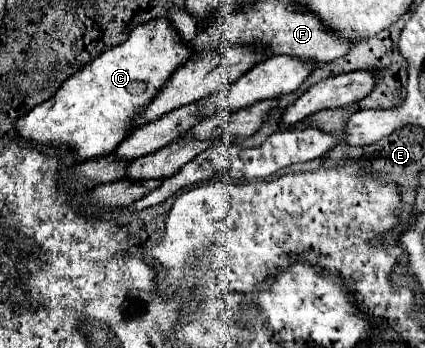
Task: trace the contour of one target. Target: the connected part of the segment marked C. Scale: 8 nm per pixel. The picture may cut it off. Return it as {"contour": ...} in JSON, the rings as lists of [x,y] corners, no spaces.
{"contour":[[[158,17],[148,23],[142,23],[130,31],[130,35],[124,43],[104,51],[102,55],[92,59],[88,65],[84,65],[80,71],[70,75],[62,83],[62,87],[54,93],[52,99],[34,107],[28,115],[18,119],[16,129],[22,137],[28,137],[38,143],[70,145],[78,153],[78,161],[114,153],[116,145],[122,143],[130,135],[138,113],[142,113],[142,109],[146,109],[146,105],[152,101],[152,97],[156,97],[158,91],[162,89],[162,85],[170,79],[174,69],[178,69],[182,63],[186,63],[190,59],[190,55],[192,55],[192,51],[186,45],[182,45],[178,31],[172,27],[172,23],[168,19]]]}

